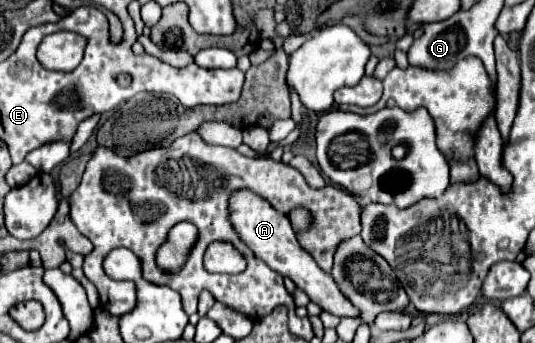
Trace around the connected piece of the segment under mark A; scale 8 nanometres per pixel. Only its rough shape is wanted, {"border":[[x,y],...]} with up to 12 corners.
{"border":[[248,188],[230,222],[272,270],[322,310],[356,316],[334,278],[300,246],[286,214]]}

